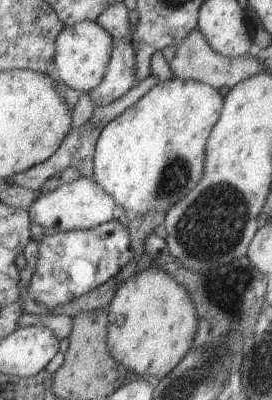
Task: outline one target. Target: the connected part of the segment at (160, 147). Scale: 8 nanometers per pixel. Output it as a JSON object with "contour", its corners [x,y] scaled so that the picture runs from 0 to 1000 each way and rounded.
{"contour":[[[640,190],[581,205],[375,318],[346,373],[335,450],[478,543],[544,530],[603,538],[728,460],[754,360],[820,260],[801,223],[765,210]]]}

